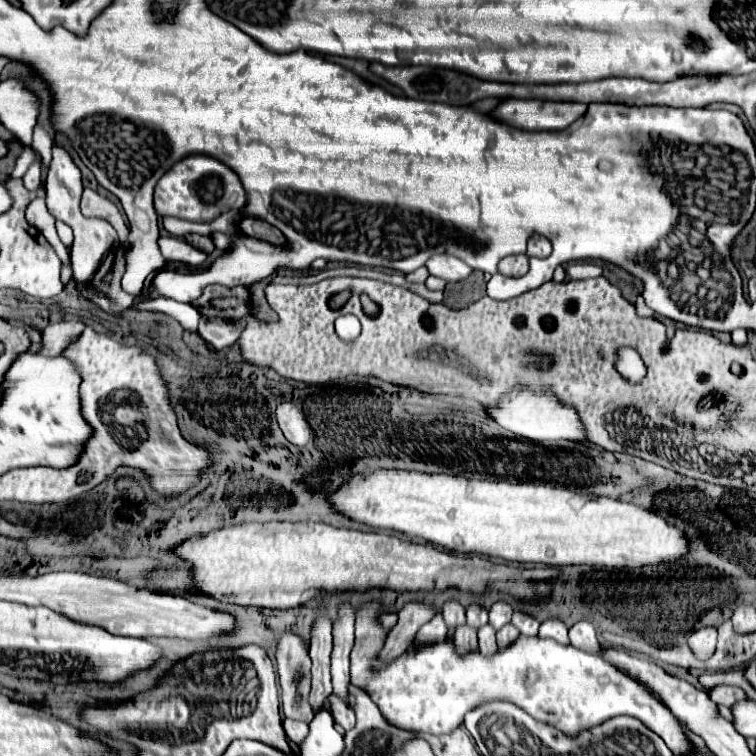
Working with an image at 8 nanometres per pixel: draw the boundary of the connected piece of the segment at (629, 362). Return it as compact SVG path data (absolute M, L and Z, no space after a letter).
M620 347L614 367L628 383L640 383L646 375L646 365L640 359L638 351L632 347Z

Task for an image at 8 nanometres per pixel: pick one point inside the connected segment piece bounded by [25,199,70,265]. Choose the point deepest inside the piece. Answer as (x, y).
(37, 214)

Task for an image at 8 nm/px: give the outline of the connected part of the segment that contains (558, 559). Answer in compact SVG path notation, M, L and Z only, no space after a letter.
M374 471L368 477L352 477L350 483L342 485L334 497L330 497L330 503L346 517L366 523L370 527L380 527L380 529L394 529L394 531L402 531L410 537L422 537L430 543L442 545L446 549L458 551L458 553L480 553L480 555L488 555L488 557L498 557L504 561L512 561L512 563L542 563L542 565L590 565L590 567L610 567L610 569L638 569L638 567L646 567L646 565L660 565L660 563L676 563L682 561L686 557L686 553L690 551L690 543L686 539L686 535L682 533L682 529L678 529L676 525L670 525L664 517L660 517L654 509L646 509L640 505L632 505L632 503L624 503L618 499L608 499L608 497L596 497L590 495L588 491L574 491L572 487L550 487L544 485L540 481L528 481L528 483L504 483L504 481L492 481L492 479L464 479L464 477L454 477L454 475L428 475L428 473L418 473L418 471Z

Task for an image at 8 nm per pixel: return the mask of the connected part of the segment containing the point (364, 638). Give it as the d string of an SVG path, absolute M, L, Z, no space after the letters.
M366 603L356 613L356 643L350 653L350 673L352 673L352 685L364 689L370 699L380 707L382 715L396 727L402 727L406 731L422 731L422 733L450 733L456 727L462 725L464 715L478 707L484 701L502 699L510 701L524 711L528 711L534 719L556 725L560 731L568 735L578 735L582 729L590 729L594 725L604 723L610 717L616 715L630 715L638 717L646 727L650 727L654 733L658 733L670 751L676 751L676 755L686 755L690 751L690 741L686 739L682 727L678 725L676 717L660 703L656 701L640 683L636 683L632 677L618 671L614 665L604 661L598 655L584 653L572 645L560 645L552 639L540 639L540 637L518 637L508 649L496 651L492 657L482 657L478 651L468 653L464 657L456 655L454 641L446 639L436 645L424 645L418 651L408 649L404 655L394 659L390 665L384 665L378 659L378 651L384 645L386 629L378 623L380 617L380 605L378 603Z

